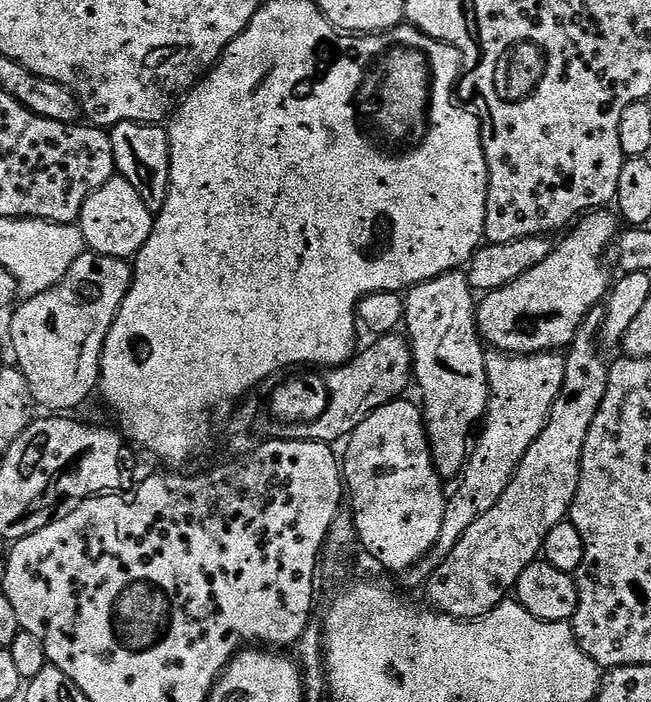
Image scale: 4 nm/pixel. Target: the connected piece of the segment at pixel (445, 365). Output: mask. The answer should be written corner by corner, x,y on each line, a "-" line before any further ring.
463,271
447,272
441,276
436,276
432,280
423,280
421,284
415,284
412,288
407,289
404,296
404,322
403,327
408,328
406,331
407,339
412,345
412,362
414,365
414,384
420,387
420,396
424,399
422,411
424,413
424,423
430,441
432,450
432,460
436,463
436,471
441,477
448,476
459,477
463,473
465,464
468,463
470,455
470,440
468,444
468,435
483,421
488,410
488,371
486,370
486,348
482,343
482,337
476,327
476,310
478,307
477,297
474,295
472,288
468,285
467,275

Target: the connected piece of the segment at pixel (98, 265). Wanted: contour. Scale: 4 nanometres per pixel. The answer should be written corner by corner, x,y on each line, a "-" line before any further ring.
85,250
77,260
70,266
70,270
66,270
66,274
60,280
60,283
54,285
50,290
46,290
42,294
37,296
27,297
23,301
24,305
20,309
17,307
15,311
11,313
12,316
12,352
16,355
16,361
14,361
15,367
26,378
28,383
28,389
32,391
32,399
37,405
40,404
44,407
44,410
51,410
56,414
68,414
76,408
79,404
84,404
88,400
88,395
91,392
97,391
100,383
100,359
102,358
102,350
104,349
104,343
106,338
110,334
110,326
114,322
114,318
118,314
118,310
122,306
122,302
126,298
126,294
130,290
132,285
132,264
128,260
119,260
113,256
107,256
106,254
98,254
91,250

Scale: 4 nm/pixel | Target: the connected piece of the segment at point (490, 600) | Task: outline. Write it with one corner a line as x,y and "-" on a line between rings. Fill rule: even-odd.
600,306
591,308
584,316
582,326
578,326
571,344
566,349
562,390
550,410
542,434
538,434
538,438
534,438
530,450
526,450
526,454
519,466
516,467
516,473
512,475
512,481
506,486
502,498
498,498
498,502
494,502
494,506
490,506
490,510
486,510
486,514
479,516
464,531
462,538
454,546
454,550
450,550
450,554
443,557
439,561
440,564
435,565
427,577
426,589
428,588
429,600
427,603
435,611
452,616
455,620
479,620
487,617
499,604
505,603
509,599
522,570
526,570
526,566
533,564
541,555
546,542
546,534
550,534
550,530
554,530
554,526
565,523
580,481
582,446
586,442
590,422
594,422
594,414
598,414
598,406
602,406
602,398
606,398
609,365
604,364
603,354
605,355
605,353
602,351
600,343
603,321
604,310

